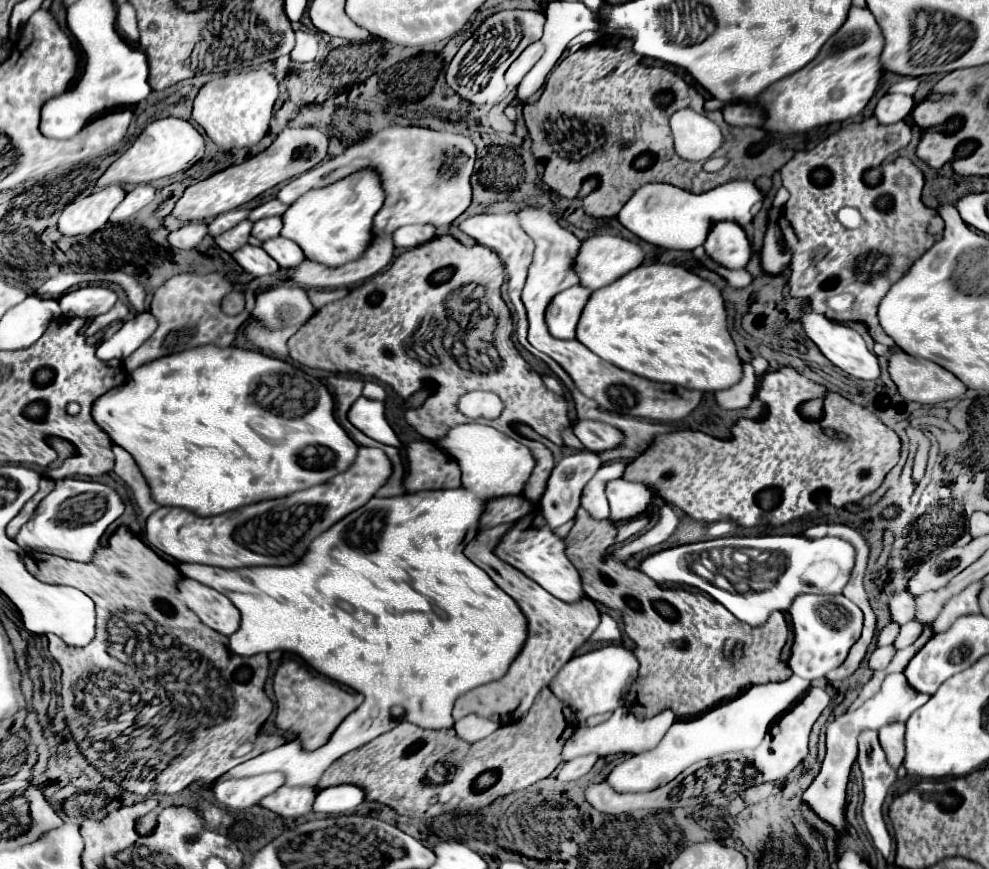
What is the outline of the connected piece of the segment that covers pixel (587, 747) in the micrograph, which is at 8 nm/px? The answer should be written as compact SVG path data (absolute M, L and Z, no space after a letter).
M626 706L622 710L616 710L610 720L598 724L598 726L580 726L574 736L570 736L562 748L562 758L572 760L576 756L586 756L586 754L596 754L596 756L608 756L608 754L640 754L650 748L654 748L668 728L674 724L676 716L672 710L664 710L652 718L638 720Z

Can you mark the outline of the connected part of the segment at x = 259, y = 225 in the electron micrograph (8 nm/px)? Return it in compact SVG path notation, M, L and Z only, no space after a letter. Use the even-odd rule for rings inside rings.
M274 216L274 218L262 218L254 224L252 228L252 236L256 236L258 240L270 240L270 238L276 238L280 236L280 230L282 230L282 218Z

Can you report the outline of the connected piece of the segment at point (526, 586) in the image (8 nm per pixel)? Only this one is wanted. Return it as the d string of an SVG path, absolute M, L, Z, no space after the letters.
M524 496L492 498L488 504L484 504L484 514L480 516L480 530L476 538L464 550L464 554L474 564L478 564L502 590L506 590L506 594L510 594L518 602L518 606L522 606L522 612L528 618L528 640L526 640L526 646L522 648L522 654L516 658L514 666L510 666L506 676L486 686L478 686L470 690L470 694L464 694L462 698L456 700L454 712L452 712L454 720L460 720L472 712L492 722L514 722L522 718L530 710L538 692L552 682L556 672L576 654L576 650L592 636L592 632L600 624L600 610L594 600L584 596L572 604L562 602L560 598L546 592L540 584L536 584L534 580L524 576L514 566L506 564L492 552L494 546L498 544L500 534L504 534L506 524L518 520L520 512L526 514L528 510L530 510L530 502Z

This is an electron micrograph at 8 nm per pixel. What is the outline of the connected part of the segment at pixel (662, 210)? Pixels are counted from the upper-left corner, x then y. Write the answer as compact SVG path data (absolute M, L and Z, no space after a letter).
M746 180L728 182L728 184L722 184L714 190L708 190L704 194L692 194L688 190L680 190L680 188L670 186L670 184L648 184L648 186L642 186L624 204L624 208L618 214L618 222L626 230L630 230L634 236L638 236L640 240L644 240L648 244L654 244L654 246L660 246L660 248L666 248L666 250L694 250L694 248L698 248L706 242L706 238L710 234L710 228L716 222L732 221L741 227L745 227L753 218L750 213L752 204L756 204L758 200L762 200L760 190L752 182L746 182Z

